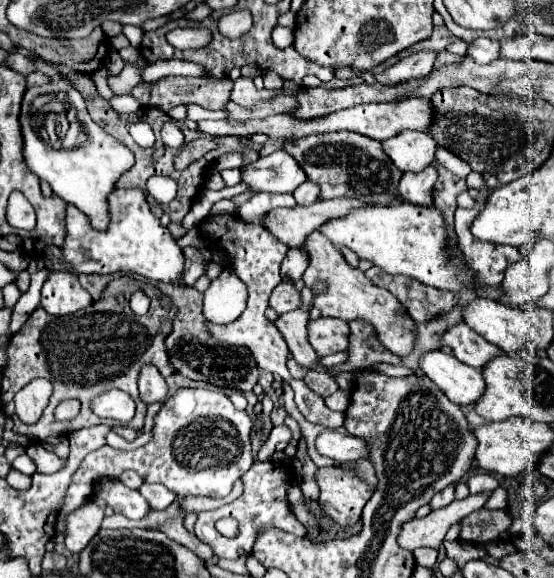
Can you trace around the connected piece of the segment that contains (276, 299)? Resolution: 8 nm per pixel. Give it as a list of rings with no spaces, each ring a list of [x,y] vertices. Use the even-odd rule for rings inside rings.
[[[278,283],[274,287],[274,291],[270,293],[268,305],[274,307],[274,311],[278,313],[288,313],[300,307],[300,293],[294,289],[292,283]]]

